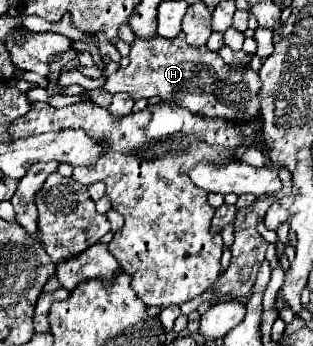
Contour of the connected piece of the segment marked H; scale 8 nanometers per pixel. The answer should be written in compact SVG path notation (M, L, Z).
M183 32L171 40L161 38L159 34L153 38L135 38L129 60L131 62L127 68L119 68L107 78L103 90L111 94L125 92L133 100L159 96L163 102L175 102L177 106L187 108L191 114L203 118L223 118L227 122L233 120L233 124L245 124L261 118L259 74L249 66L225 64L223 58L217 52L211 52L207 46L189 46Z

